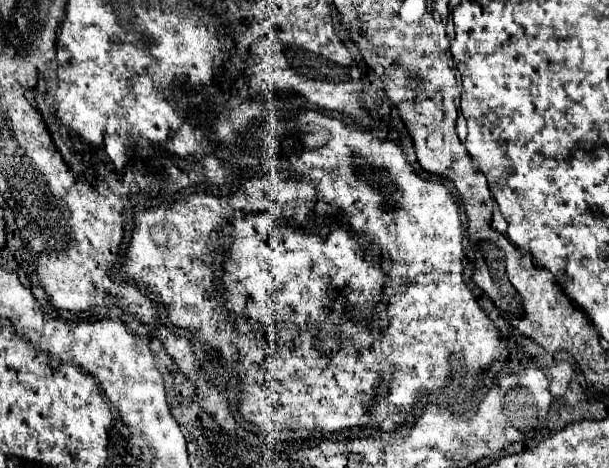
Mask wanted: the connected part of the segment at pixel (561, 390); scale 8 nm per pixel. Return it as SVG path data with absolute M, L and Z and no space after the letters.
M556 361L544 373L546 373L548 381L550 381L550 393L554 397L562 397L566 393L566 389L568 389L568 383L570 383L572 375L574 375L574 369L572 369L572 365L568 361Z

